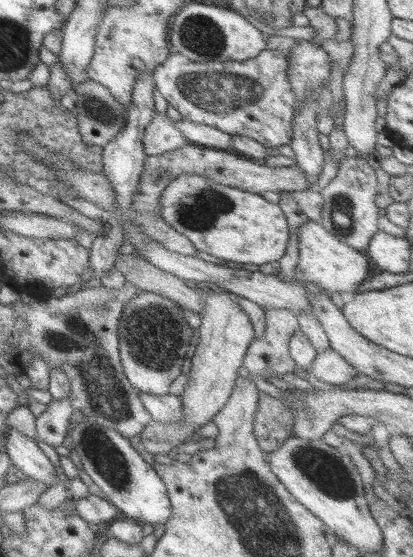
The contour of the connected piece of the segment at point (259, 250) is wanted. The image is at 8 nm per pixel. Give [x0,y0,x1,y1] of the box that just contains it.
[158,174,291,266]

